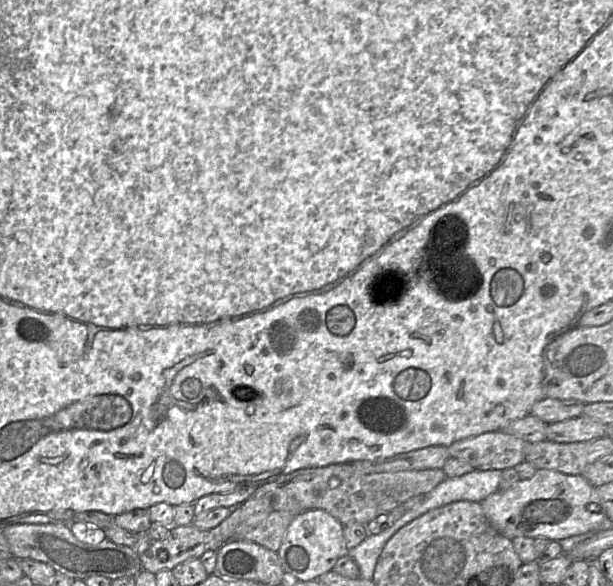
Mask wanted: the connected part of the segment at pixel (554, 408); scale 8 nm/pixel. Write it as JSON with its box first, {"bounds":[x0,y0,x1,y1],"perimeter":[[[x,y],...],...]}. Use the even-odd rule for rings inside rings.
{"bounds":[531,397,584,424],"perimeter":[[[543,397],[533,405],[531,414],[547,424],[552,424],[581,416],[584,405],[577,400]]]}

